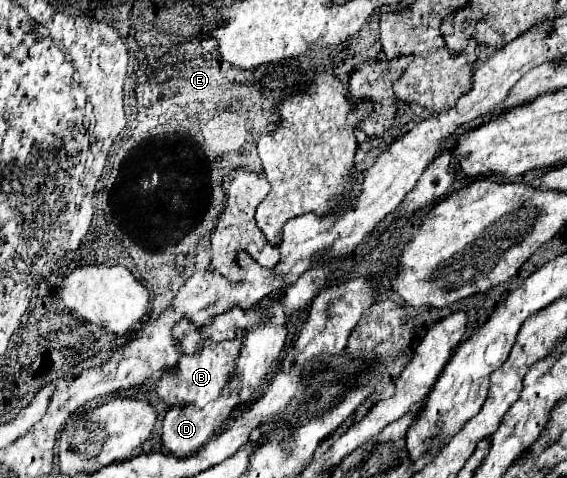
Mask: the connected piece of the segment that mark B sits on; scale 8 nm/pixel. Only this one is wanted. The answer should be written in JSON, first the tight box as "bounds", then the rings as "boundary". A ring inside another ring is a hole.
{"bounds":[155,339,241,409],"boundary":[[[233,339],[233,341],[221,341],[221,343],[213,343],[213,341],[203,341],[199,345],[199,351],[195,355],[183,355],[177,363],[177,377],[171,375],[163,375],[159,379],[159,383],[155,385],[155,393],[157,397],[167,403],[169,407],[179,405],[179,407],[197,407],[203,409],[207,403],[215,401],[221,397],[223,387],[229,379],[229,371],[235,365],[235,359],[239,355],[241,349],[241,339]]]}

